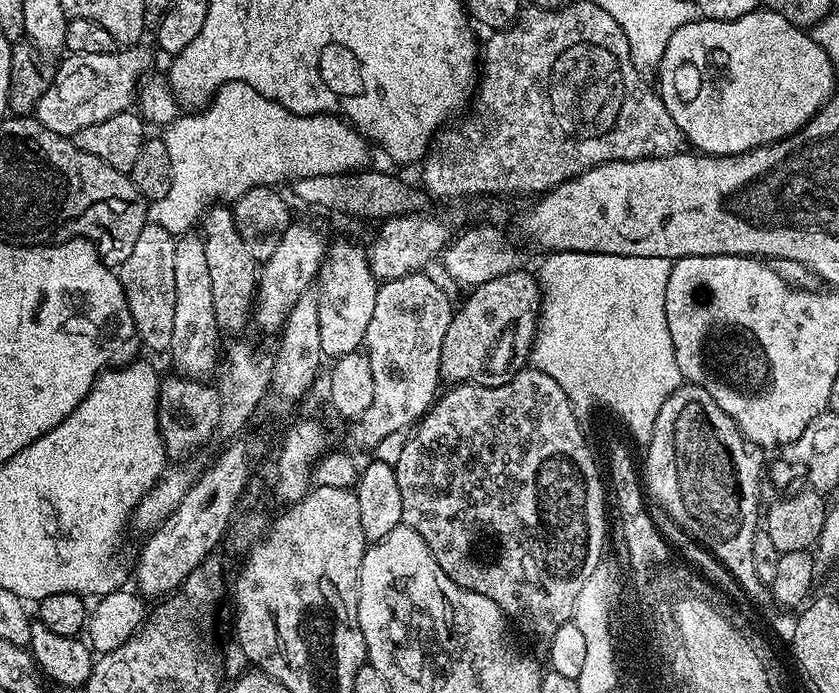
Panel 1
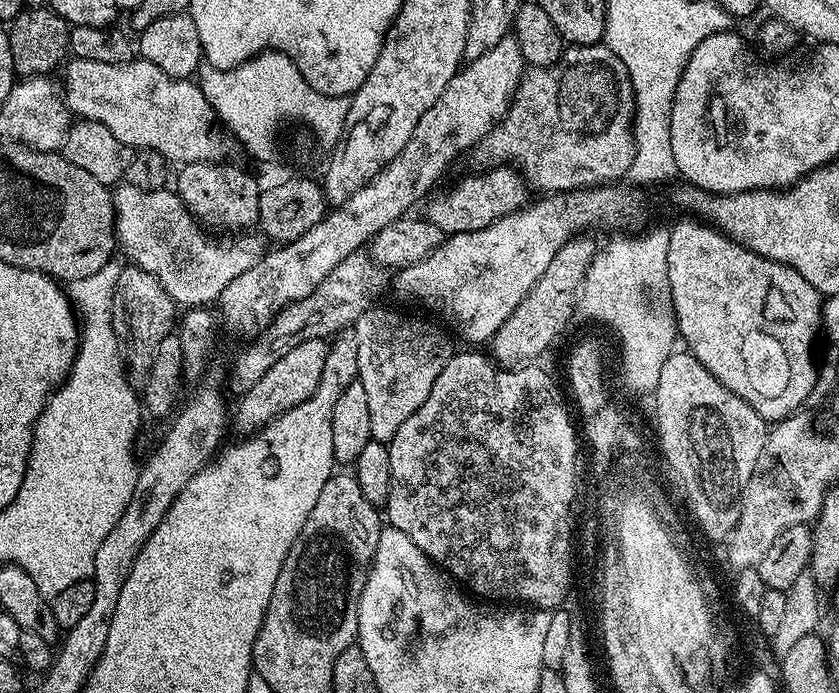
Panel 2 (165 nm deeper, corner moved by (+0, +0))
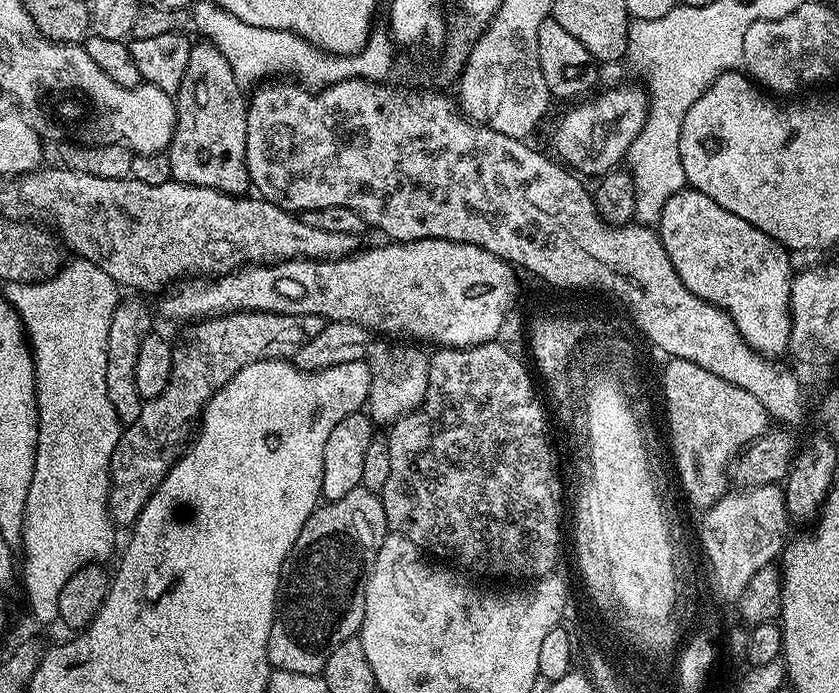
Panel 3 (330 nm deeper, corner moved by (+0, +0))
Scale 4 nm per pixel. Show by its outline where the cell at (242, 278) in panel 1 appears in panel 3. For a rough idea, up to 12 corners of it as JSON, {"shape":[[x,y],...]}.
{"shape":[[193,43],[166,155],[172,180],[243,196],[248,100]]}

